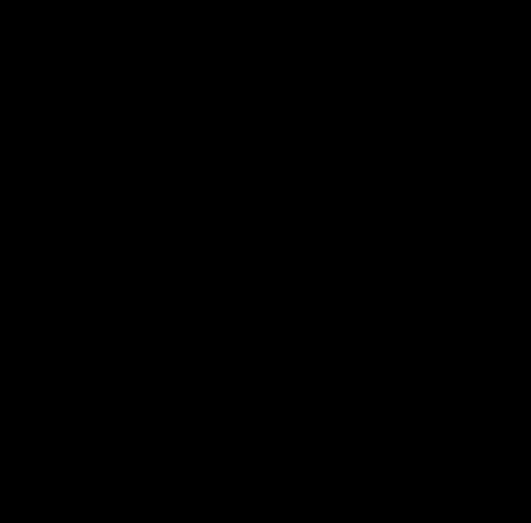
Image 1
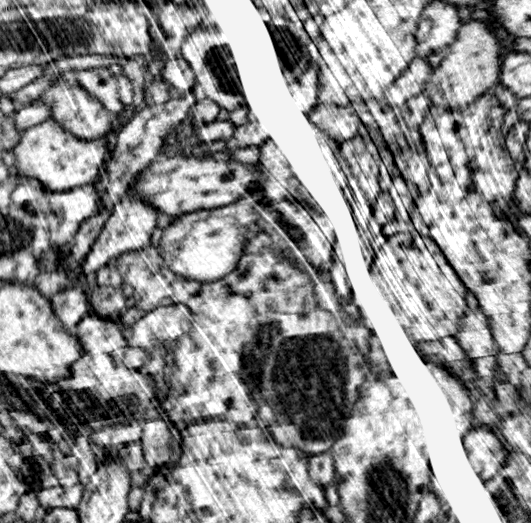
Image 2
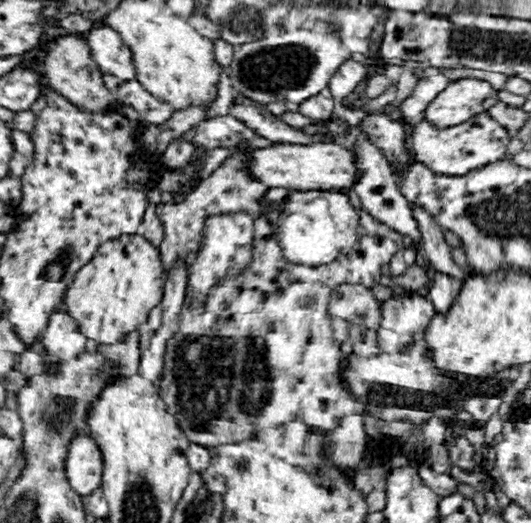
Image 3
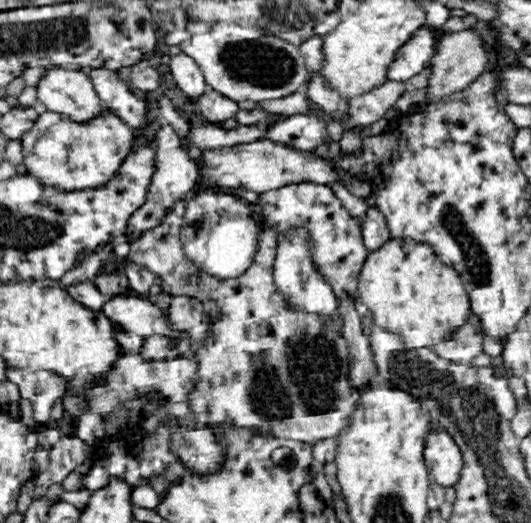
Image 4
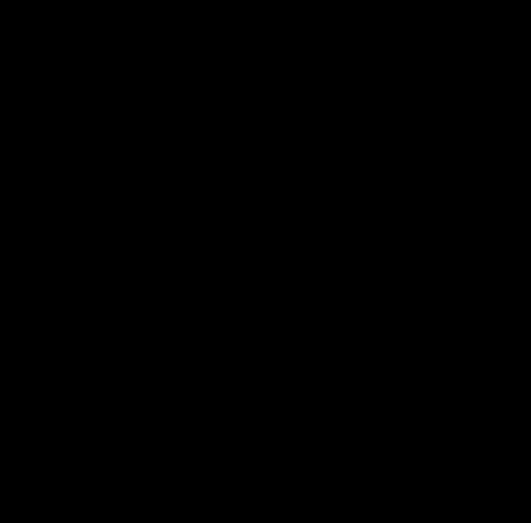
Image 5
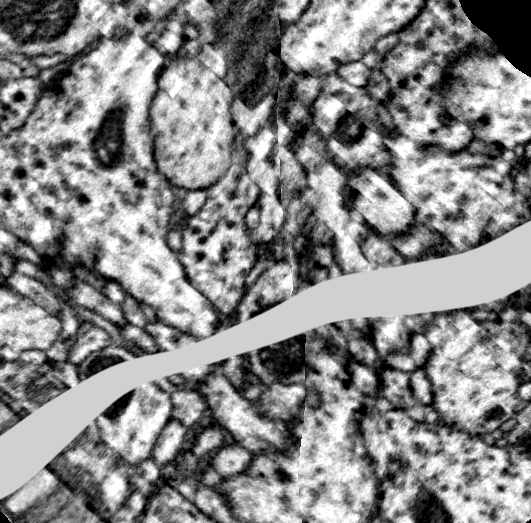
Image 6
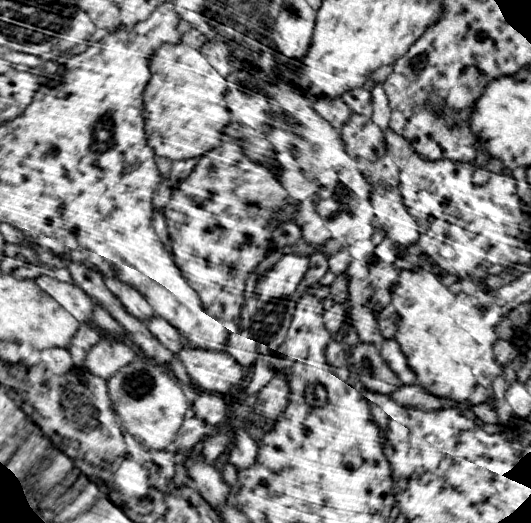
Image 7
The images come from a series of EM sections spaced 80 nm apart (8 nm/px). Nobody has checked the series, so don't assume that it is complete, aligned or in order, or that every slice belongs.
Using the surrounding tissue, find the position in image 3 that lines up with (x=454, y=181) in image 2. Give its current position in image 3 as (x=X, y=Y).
(x=88, y=184)

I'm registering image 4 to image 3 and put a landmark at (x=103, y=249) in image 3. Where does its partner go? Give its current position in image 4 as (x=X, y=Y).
(x=431, y=253)

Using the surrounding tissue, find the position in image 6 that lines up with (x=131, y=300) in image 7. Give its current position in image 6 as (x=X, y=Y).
(x=109, y=297)

